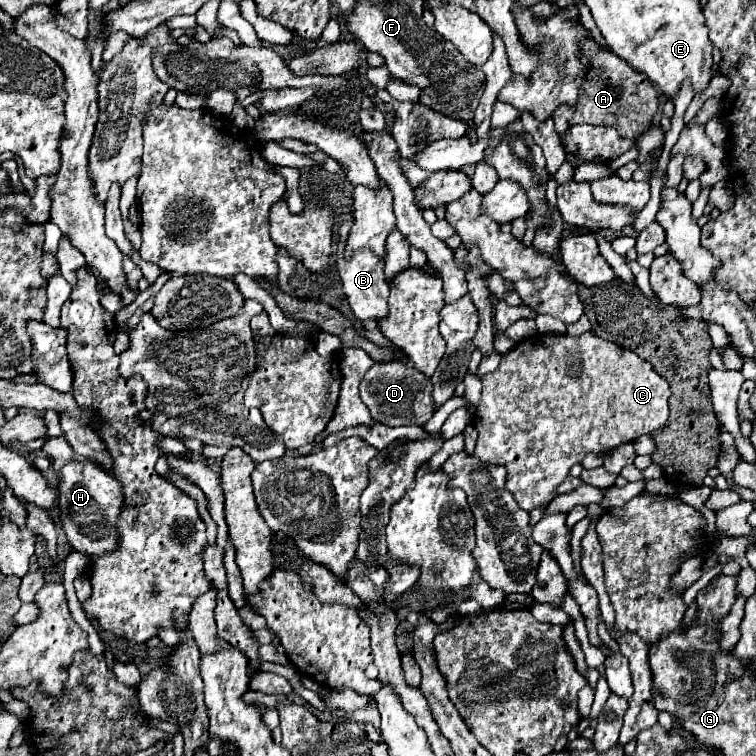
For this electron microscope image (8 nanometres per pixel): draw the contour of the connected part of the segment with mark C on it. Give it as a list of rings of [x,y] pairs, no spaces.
[[[584,332],[576,338],[568,334],[546,334],[544,338],[542,334],[534,334],[504,354],[496,372],[482,378],[482,396],[474,412],[474,426],[478,430],[474,454],[508,470],[506,490],[514,494],[522,510],[530,512],[546,506],[556,496],[556,488],[568,478],[570,468],[582,462],[586,454],[606,454],[618,444],[634,442],[662,428],[668,420],[668,396],[668,382],[644,358],[628,348],[602,340],[594,332]]]

